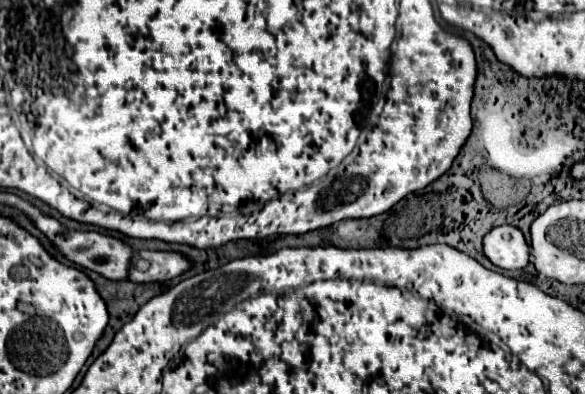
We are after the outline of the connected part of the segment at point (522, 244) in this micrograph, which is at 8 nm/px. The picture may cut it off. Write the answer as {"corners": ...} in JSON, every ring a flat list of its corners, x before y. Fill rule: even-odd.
{"corners":[[514,226,492,228,482,240,484,256,502,270,522,270,528,264,530,248]]}

